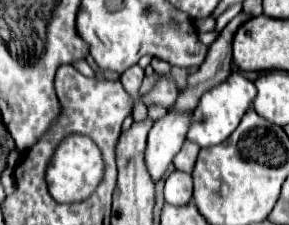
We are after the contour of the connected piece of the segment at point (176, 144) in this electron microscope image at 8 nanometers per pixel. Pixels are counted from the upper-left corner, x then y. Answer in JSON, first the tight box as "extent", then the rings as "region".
{"extent":[146,112,190,182],"region":[[[168,112],[152,126],[146,146],[146,168],[154,182],[160,182],[164,178],[168,166],[182,148],[188,124],[190,124],[190,114]]]}

